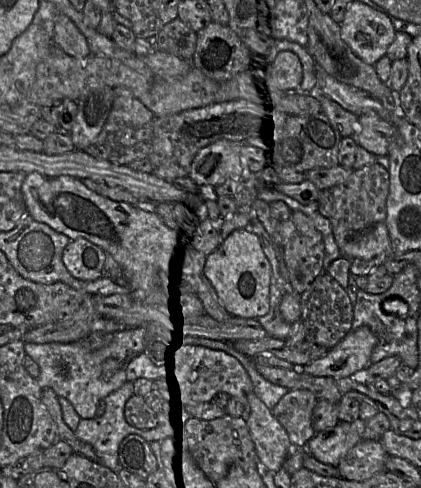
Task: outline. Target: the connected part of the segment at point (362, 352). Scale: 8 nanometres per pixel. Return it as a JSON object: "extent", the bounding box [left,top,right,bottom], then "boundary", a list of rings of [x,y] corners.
{"extent":[300,326,377,377],"boundary":[[[367,326],[351,330],[323,357],[300,367],[314,376],[348,377],[367,371],[377,337]]]}

